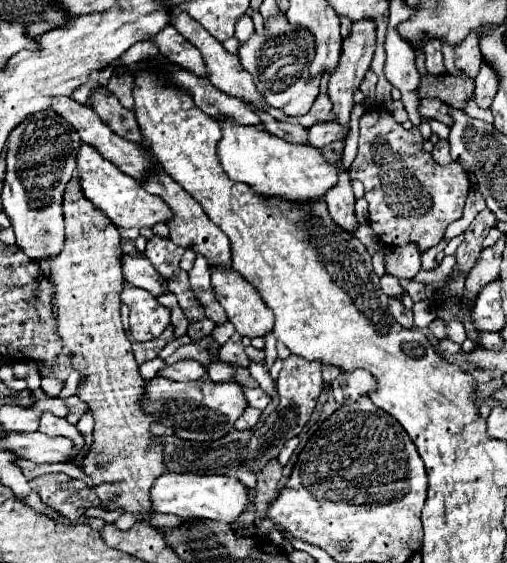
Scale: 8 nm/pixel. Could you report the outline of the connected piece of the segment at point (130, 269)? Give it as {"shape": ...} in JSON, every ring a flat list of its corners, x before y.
{"shape":[[143,255,121,257,121,267,125,269,127,283,131,283,135,287,143,287,153,295,159,295,167,287,167,281,153,269,151,261,145,259]]}

